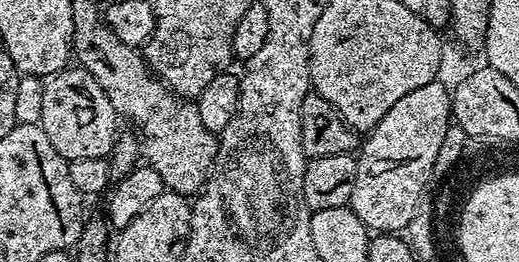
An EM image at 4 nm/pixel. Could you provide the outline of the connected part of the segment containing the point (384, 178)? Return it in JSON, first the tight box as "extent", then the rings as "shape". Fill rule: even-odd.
{"extent":[349,80,452,235],"shape":[[[443,80],[421,84],[421,88],[413,88],[413,92],[401,96],[401,100],[397,100],[397,104],[393,104],[393,108],[389,108],[389,112],[381,116],[381,120],[366,135],[358,151],[357,180],[349,203],[354,214],[367,225],[368,231],[378,232],[380,235],[406,231],[407,225],[424,201],[423,193],[426,192],[427,185],[433,182],[437,151],[445,141],[445,132],[452,125],[451,90]]]}

